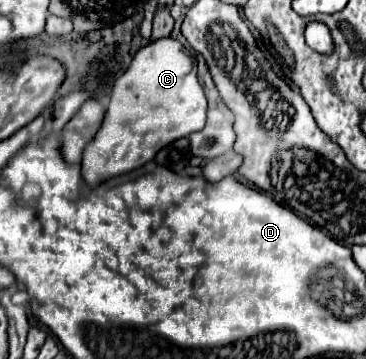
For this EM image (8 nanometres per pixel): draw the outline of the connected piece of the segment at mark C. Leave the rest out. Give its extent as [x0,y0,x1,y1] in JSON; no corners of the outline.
[81,37,207,187]

